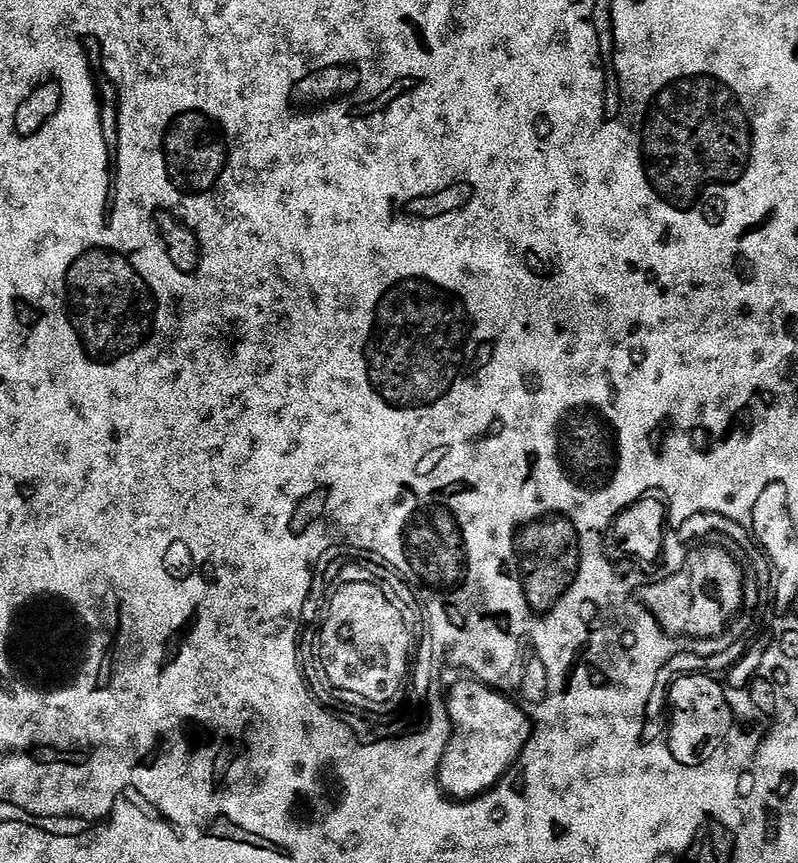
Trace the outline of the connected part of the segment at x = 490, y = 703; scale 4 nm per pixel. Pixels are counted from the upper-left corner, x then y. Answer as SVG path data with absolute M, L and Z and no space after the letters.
M463 678L448 692L448 720L452 723L452 737L447 737L444 753L438 765L438 779L444 795L457 801L474 800L500 781L510 771L522 754L526 742L532 737L533 723L524 713L523 707L510 696L483 684L475 678Z

